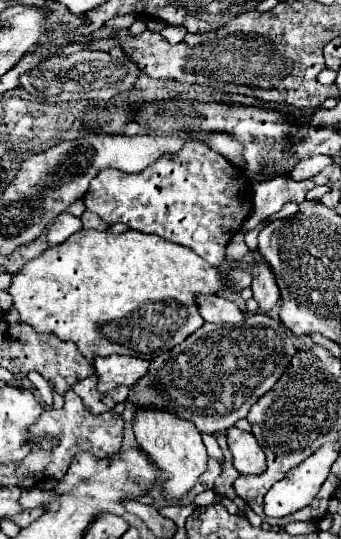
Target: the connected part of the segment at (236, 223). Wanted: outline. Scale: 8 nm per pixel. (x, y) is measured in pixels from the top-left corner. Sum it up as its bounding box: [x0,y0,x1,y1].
[84,140,252,266]

